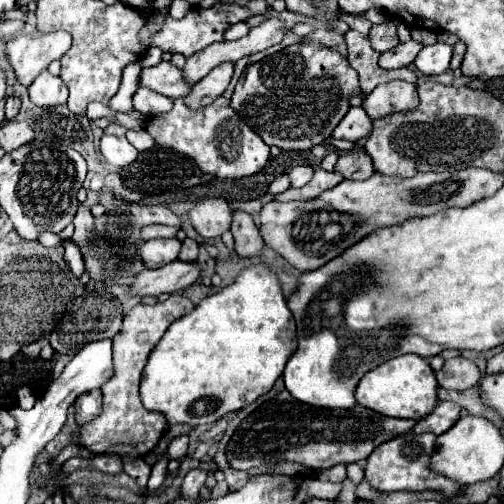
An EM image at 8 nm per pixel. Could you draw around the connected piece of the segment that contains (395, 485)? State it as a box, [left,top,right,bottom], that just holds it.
[365,430,465,496]

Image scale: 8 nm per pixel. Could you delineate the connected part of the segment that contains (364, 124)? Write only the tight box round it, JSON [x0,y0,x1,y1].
[333,108,373,142]

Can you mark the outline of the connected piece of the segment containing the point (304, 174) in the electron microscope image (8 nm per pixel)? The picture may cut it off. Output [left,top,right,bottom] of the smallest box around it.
[289,166,313,188]

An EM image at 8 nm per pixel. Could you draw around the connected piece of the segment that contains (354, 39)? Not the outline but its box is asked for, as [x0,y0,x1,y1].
[345,30,417,94]

